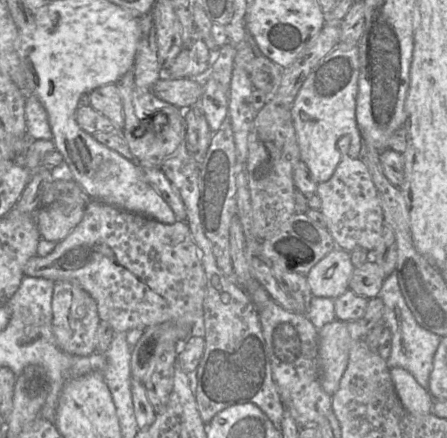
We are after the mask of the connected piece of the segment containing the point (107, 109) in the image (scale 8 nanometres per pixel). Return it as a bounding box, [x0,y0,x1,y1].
[89,83,123,130]

